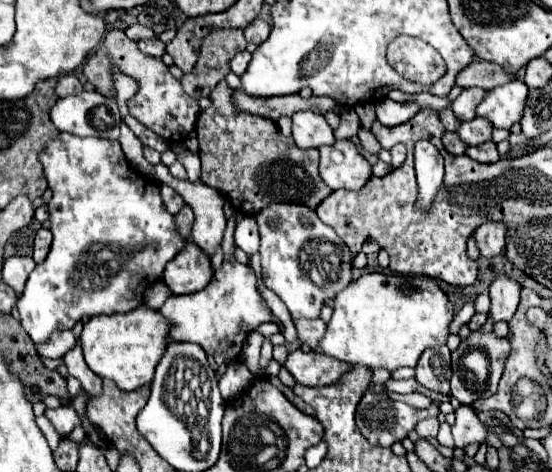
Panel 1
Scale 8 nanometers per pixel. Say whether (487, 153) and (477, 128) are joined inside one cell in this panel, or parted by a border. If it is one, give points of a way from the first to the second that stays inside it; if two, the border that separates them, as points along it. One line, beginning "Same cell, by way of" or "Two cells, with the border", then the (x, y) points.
Two cells, with the border (467, 146), (481, 145), (482, 143), (491, 140)

